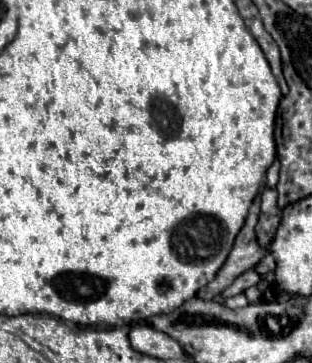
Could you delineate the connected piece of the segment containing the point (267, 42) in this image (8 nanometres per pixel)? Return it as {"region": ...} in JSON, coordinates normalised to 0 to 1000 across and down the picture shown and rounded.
{"region":[[[830,50],[804,55],[798,83],[804,83],[804,94],[817,99],[824,121],[837,127],[837,138],[843,138],[843,149],[849,149],[849,160],[856,160],[869,193],[875,193],[875,209],[881,209],[881,220],[888,220],[894,237],[901,237],[901,253],[920,259],[920,231],[913,231],[913,220],[907,220],[907,204],[901,204],[901,160],[894,160],[894,132],[888,132],[888,121],[881,121],[881,110],[856,94],[856,83],[843,77],[843,66],[837,66]]]}

